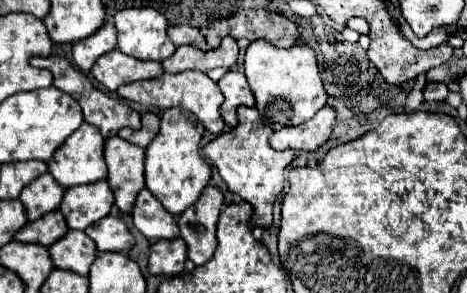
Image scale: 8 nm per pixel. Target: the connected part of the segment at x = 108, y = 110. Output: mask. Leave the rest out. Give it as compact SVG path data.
M58 55L32 57L32 59L30 59L30 65L32 65L32 67L38 67L38 69L48 69L48 71L52 71L52 75L54 75L54 87L60 89L60 91L64 91L64 93L68 93L68 95L72 95L72 97L80 103L80 107L82 107L82 111L84 111L84 121L88 121L90 125L96 125L106 137L114 137L122 127L140 129L140 113L138 113L138 111L130 109L128 105L120 103L118 99L108 97L106 93L102 93L100 89L96 89L96 87L90 83L90 79L88 79L80 69L76 69L74 65L70 65L66 59L62 59L62 57L58 57Z

